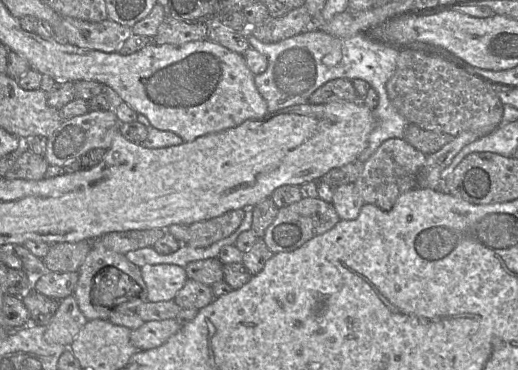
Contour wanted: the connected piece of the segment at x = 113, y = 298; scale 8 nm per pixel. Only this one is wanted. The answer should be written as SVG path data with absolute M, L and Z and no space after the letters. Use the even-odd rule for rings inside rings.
M104 266L95 277L91 297L94 305L116 307L138 296L139 291L140 286L129 275L113 266Z

